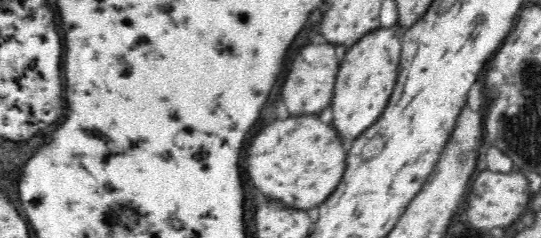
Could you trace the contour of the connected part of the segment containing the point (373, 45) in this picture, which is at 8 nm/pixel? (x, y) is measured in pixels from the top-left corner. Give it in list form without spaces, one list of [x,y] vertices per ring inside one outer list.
[[[399,22],[384,29],[370,31],[348,47],[339,65],[334,95],[331,99],[334,109],[334,127],[340,131],[344,141],[353,141],[366,131],[386,109],[398,77],[398,63],[401,58],[401,37],[404,29]]]

